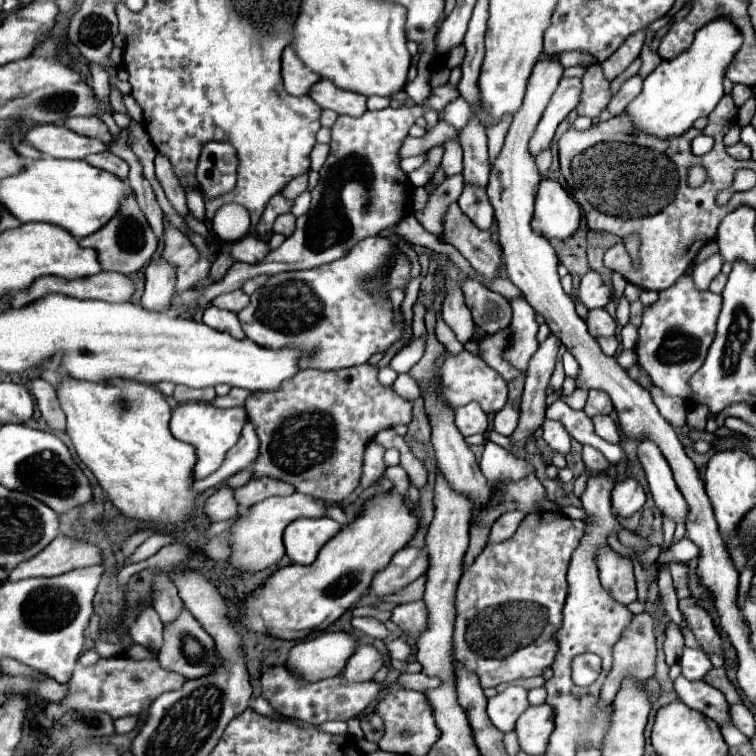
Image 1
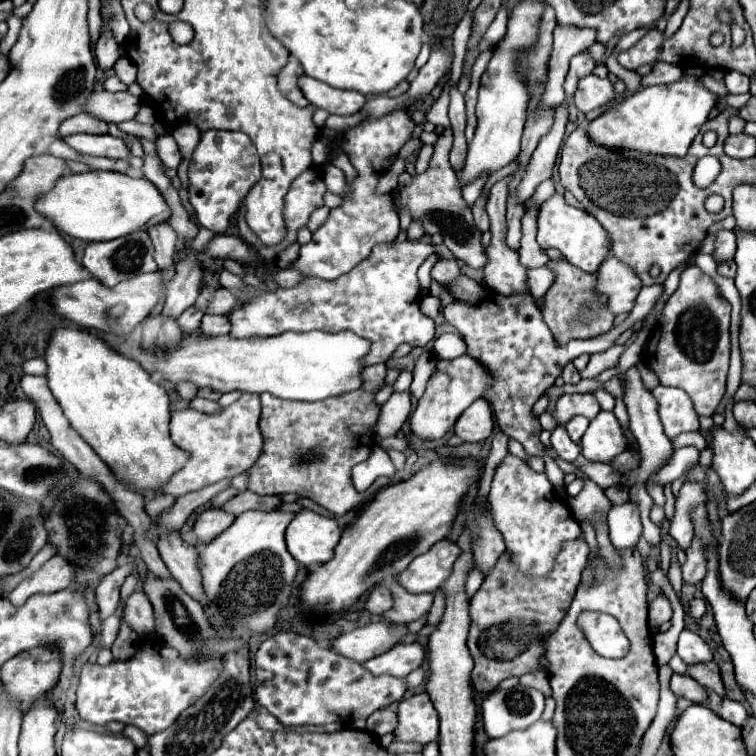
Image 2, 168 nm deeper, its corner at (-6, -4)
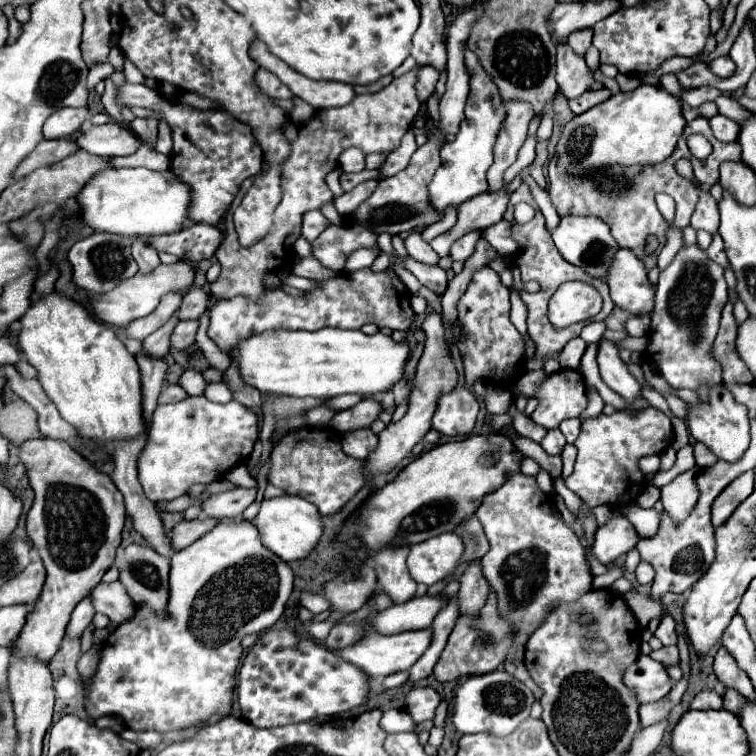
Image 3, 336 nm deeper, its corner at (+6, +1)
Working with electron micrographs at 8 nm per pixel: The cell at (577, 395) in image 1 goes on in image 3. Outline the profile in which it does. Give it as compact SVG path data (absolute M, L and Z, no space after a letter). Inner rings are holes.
M560 369L542 381L536 399L538 407L530 419L546 429L556 429L564 419L578 417L586 409L584 377L576 369Z

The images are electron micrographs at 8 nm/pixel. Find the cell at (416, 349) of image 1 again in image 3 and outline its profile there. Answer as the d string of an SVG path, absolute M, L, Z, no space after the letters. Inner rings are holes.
M345 394L337 396L326 401L326 405L333 408L336 411L342 411L353 407L359 403L363 397L356 394Z

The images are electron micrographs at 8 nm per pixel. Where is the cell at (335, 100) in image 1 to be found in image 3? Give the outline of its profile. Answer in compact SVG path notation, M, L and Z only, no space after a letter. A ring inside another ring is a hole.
M252 41L250 57L270 73L274 73L296 97L310 103L314 109L326 107L342 107L352 101L354 87L348 83L334 83L334 81L314 81L304 77L302 73L290 69L284 61L268 53L268 47L262 41Z

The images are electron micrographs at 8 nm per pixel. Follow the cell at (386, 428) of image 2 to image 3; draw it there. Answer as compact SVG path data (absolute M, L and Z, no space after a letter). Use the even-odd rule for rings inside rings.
M362 399L358 405L354 405L354 407L346 409L346 411L336 413L332 417L330 425L338 433L370 427L376 421L376 417L378 417L380 411L382 411L382 407L380 407L378 401L374 401L374 399Z

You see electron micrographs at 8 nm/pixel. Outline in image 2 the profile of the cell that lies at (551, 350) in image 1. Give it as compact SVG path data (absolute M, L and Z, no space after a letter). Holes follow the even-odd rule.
M550 260L546 264L550 270L556 272L556 280L550 286L550 290L544 296L544 304L542 304L542 316L544 322L548 324L548 328L552 330L554 338L562 344L568 342L572 338L592 338L598 334L604 334L608 330L612 330L614 326L614 314L610 314L606 308L596 306L596 298L594 298L594 276L588 272L582 272L580 268L572 266L570 262L556 262ZM582 308L590 308L592 310L592 320L584 320L582 318Z

